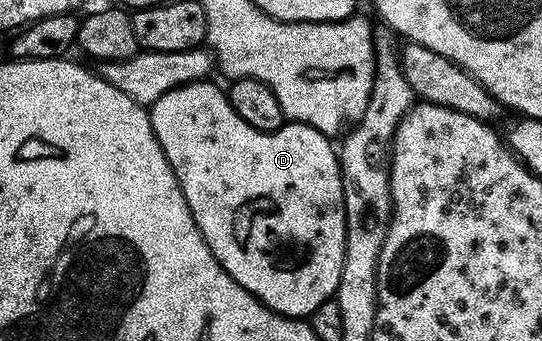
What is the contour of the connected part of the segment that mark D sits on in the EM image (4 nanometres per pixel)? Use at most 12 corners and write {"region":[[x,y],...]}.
{"region":[[212,81],[153,133],[205,245],[309,317],[345,261],[332,140],[258,131]]}

